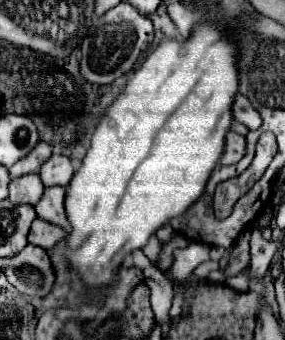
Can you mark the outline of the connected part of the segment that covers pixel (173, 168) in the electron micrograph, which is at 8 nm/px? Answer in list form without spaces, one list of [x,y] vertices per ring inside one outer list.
[[[198,24],[198,28],[194,28],[190,40],[178,42],[178,40],[162,40],[162,44],[146,56],[144,64],[140,66],[140,70],[136,70],[132,74],[132,78],[128,80],[124,92],[118,96],[118,100],[114,100],[114,104],[108,108],[106,116],[98,122],[92,140],[90,140],[90,148],[82,160],[80,170],[74,174],[72,182],[70,182],[70,190],[66,194],[66,214],[68,220],[72,224],[72,232],[70,232],[70,250],[68,250],[68,260],[74,266],[76,272],[80,272],[80,280],[86,288],[94,288],[94,286],[108,286],[114,282],[116,274],[114,270],[124,262],[126,254],[142,248],[148,238],[170,218],[180,216],[182,212],[186,212],[186,208],[198,200],[198,196],[202,194],[202,188],[206,186],[206,180],[210,178],[210,172],[214,170],[214,166],[218,164],[218,156],[222,156],[222,144],[226,138],[226,132],[230,130],[230,100],[234,100],[234,94],[238,90],[238,76],[234,76],[234,64],[230,60],[230,44],[226,44],[226,32],[222,32],[220,26],[214,24]]]

